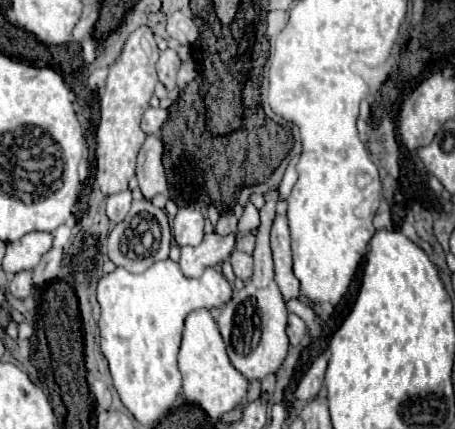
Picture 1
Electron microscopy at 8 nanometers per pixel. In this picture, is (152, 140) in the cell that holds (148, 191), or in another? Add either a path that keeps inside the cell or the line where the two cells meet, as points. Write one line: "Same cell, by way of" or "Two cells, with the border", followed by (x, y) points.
Same cell, by way of (151, 166)

